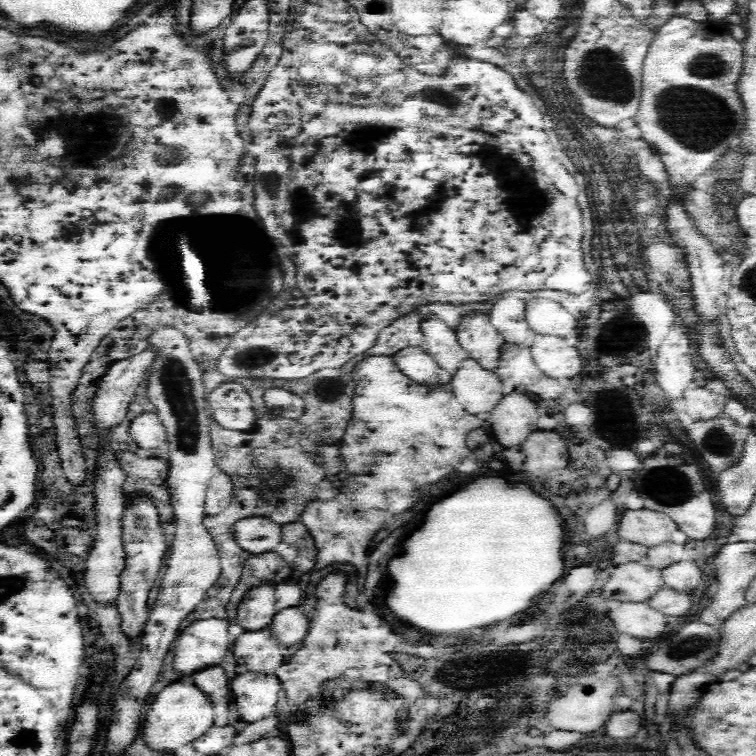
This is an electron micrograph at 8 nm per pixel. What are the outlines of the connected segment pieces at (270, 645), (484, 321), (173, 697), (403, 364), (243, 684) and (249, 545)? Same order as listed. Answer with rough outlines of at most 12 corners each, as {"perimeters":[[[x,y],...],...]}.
{"perimeters":[[[268,628],[232,640],[232,654],[248,670],[272,670],[284,664]],[[486,312],[466,314],[460,346],[496,370],[506,342]],[[194,682],[166,686],[146,708],[142,738],[170,754],[214,726]],[[424,348],[394,354],[396,366],[416,382],[438,384],[442,366]],[[244,672],[230,680],[244,722],[278,712],[284,690],[272,674]],[[268,516],[232,524],[236,544],[254,556],[274,552],[282,524]]]}

